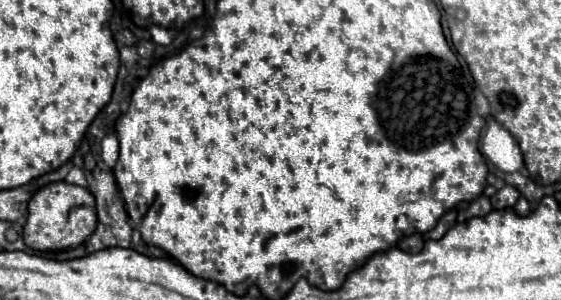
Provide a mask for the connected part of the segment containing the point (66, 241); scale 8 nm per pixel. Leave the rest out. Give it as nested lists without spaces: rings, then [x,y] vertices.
[[[59,181],[39,189],[31,197],[23,239],[25,245],[35,251],[63,251],[83,245],[85,239],[95,231],[95,227],[97,227],[97,211],[95,197],[91,195],[91,191],[85,187]]]

